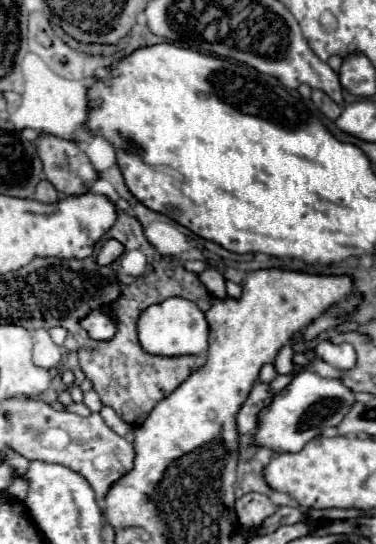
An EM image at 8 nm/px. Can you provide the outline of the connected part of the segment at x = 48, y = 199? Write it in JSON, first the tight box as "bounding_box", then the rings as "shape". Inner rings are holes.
{"bounding_box":[35,180,59,204],"shape":[[[43,180],[43,182],[39,182],[39,186],[37,186],[35,200],[45,202],[45,204],[57,204],[57,202],[59,202],[59,192],[55,190],[55,186],[53,186],[51,182]]]}

